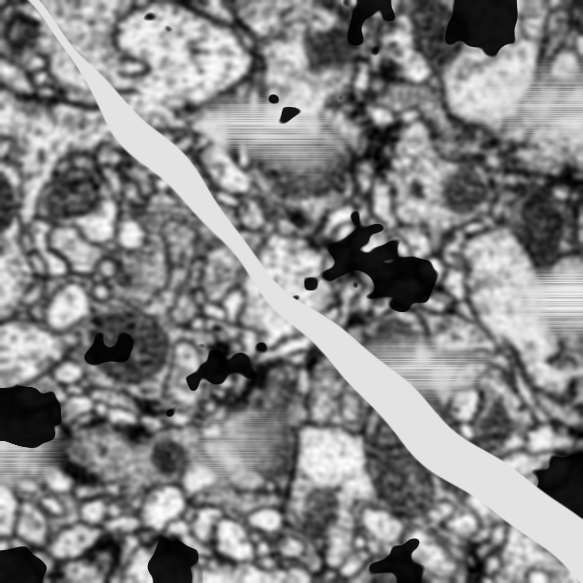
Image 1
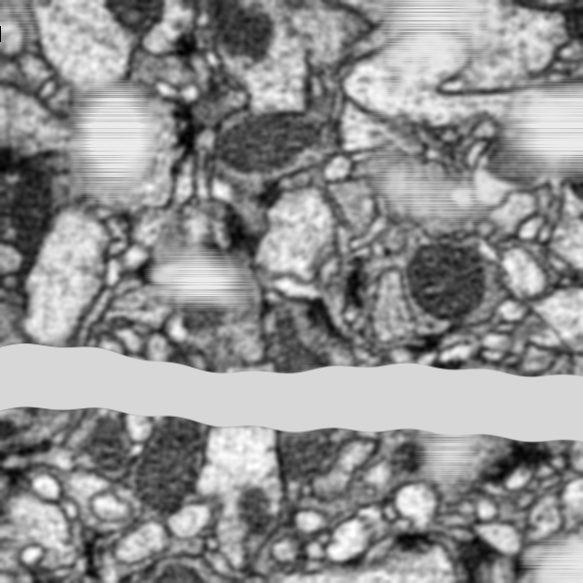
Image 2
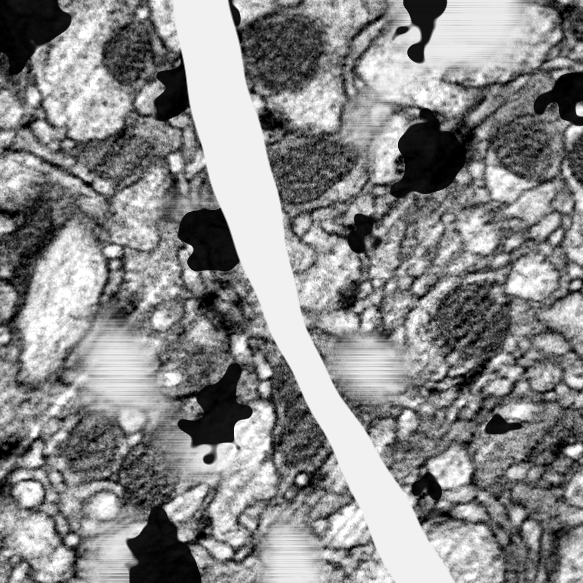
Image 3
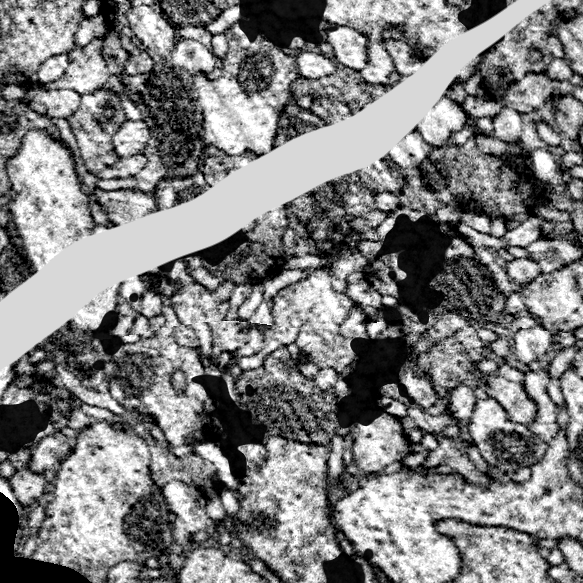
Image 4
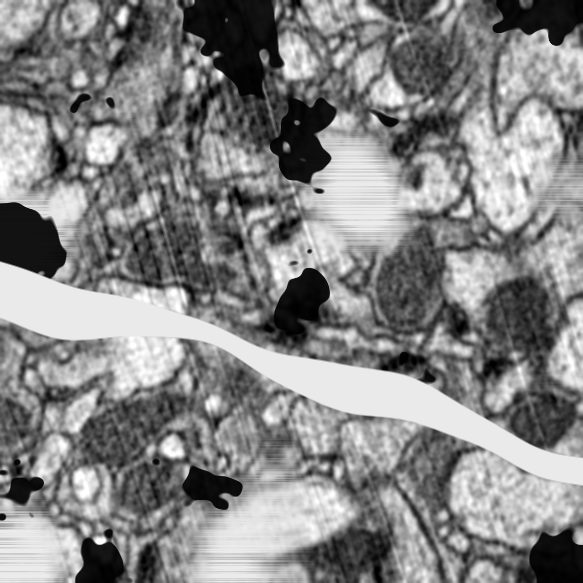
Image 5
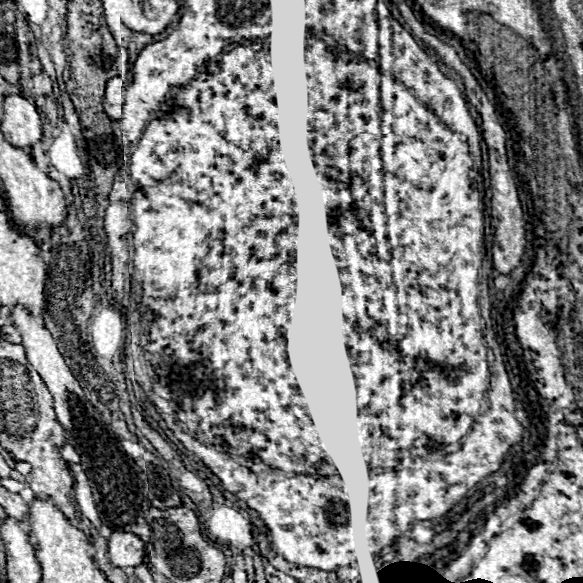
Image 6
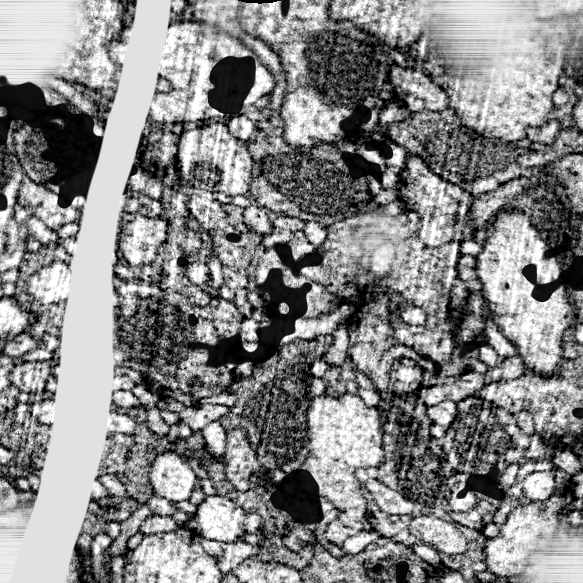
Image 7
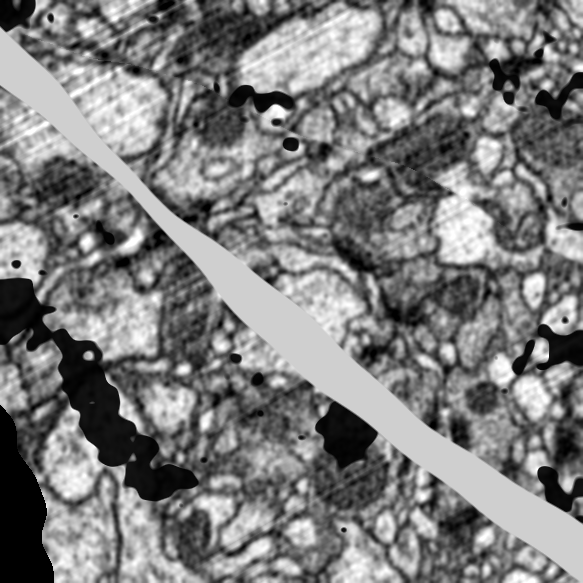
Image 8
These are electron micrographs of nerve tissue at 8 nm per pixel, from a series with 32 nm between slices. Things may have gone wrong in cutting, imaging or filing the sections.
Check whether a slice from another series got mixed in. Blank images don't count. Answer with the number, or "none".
6

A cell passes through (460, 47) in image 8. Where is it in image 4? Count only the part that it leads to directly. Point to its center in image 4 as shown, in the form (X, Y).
(85, 73)

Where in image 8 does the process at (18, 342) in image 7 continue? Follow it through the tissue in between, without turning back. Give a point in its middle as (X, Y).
(386, 528)

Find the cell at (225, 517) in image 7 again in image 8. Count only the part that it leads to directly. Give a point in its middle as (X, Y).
(556, 319)

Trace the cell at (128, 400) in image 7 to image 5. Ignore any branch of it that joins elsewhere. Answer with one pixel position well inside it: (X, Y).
(189, 80)

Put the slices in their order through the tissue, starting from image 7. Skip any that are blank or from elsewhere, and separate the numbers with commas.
7, 3, 5, 2, 1, 4, 8

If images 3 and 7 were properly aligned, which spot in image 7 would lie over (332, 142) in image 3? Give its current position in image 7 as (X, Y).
(289, 155)

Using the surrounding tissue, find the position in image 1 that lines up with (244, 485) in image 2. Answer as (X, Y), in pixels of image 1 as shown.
(329, 486)

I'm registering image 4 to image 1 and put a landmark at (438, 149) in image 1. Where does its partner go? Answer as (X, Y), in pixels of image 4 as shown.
(157, 416)

